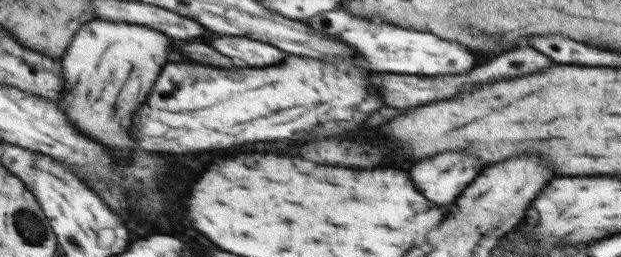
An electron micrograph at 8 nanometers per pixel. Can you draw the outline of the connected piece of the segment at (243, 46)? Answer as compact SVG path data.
M221 35L221 37L213 37L207 39L207 45L221 51L227 57L233 59L243 59L253 67L263 67L263 65L275 65L279 63L285 53L281 53L279 49L267 45L267 43L259 43L247 37L229 37L229 35Z

